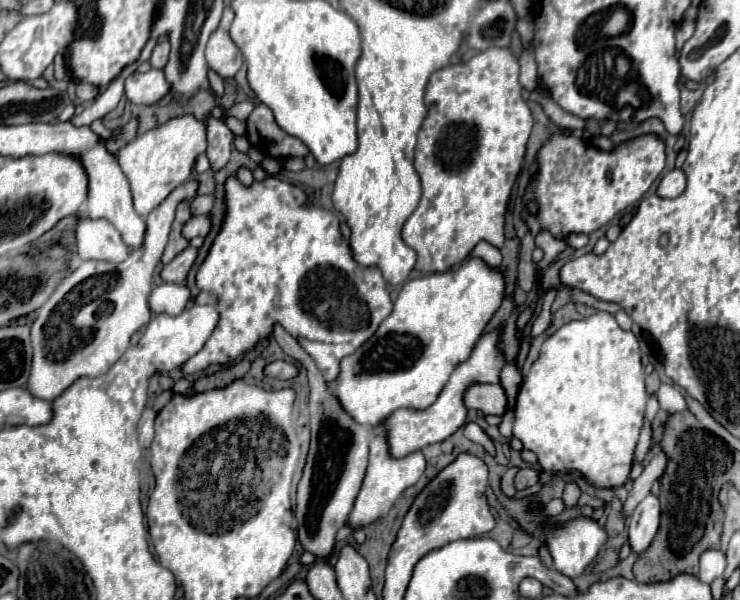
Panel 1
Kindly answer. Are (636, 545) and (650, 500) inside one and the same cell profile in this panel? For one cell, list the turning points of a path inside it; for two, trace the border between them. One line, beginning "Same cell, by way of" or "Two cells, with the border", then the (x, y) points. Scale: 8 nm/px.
Same cell, by way of (645, 523)

